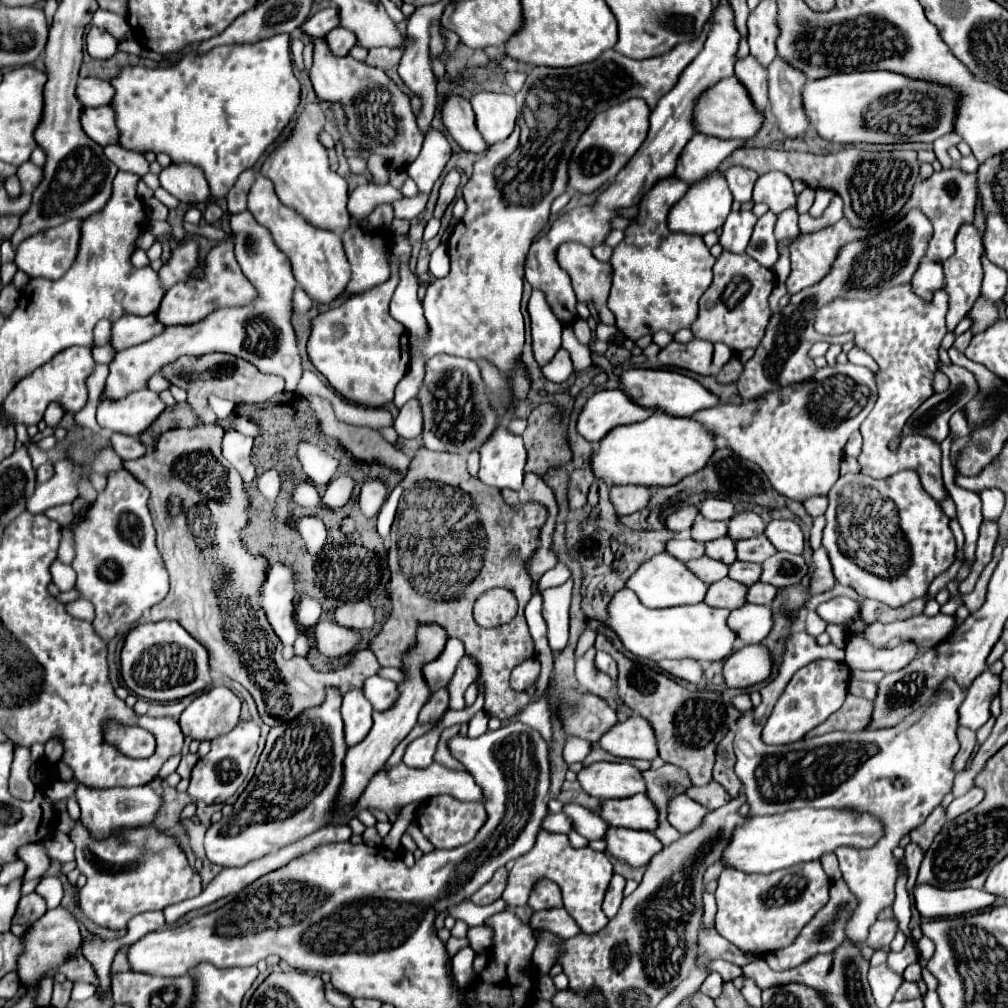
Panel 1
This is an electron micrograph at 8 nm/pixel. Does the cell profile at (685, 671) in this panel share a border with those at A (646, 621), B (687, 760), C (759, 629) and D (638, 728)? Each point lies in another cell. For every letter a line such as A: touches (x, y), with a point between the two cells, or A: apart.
A: touches (682, 658)
B: touches (664, 672)
C: apart
D: apart

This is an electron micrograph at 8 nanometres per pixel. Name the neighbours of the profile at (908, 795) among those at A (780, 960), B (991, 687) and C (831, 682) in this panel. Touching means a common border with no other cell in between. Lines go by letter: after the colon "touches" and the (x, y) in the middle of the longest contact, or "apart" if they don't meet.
A: touches (856, 906)
B: touches (959, 707)
C: touches (779, 743)

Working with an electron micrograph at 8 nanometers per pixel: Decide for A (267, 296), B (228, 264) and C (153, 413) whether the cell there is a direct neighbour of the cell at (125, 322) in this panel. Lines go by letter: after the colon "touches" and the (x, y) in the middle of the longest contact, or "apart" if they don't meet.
A: touches (135, 345)
B: touches (158, 320)
C: apart

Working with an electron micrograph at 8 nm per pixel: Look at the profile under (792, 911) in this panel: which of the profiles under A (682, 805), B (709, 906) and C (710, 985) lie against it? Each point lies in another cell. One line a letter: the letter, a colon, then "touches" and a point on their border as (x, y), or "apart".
A: apart
B: touches (717, 907)
C: apart

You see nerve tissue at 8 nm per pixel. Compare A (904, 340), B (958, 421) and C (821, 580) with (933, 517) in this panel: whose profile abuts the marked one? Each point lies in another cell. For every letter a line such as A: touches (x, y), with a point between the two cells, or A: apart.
A: touches (901, 471)
B: apart
C: touches (831, 563)

